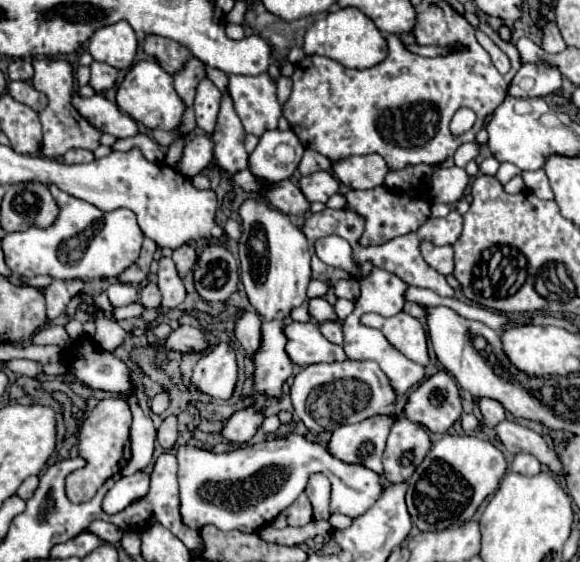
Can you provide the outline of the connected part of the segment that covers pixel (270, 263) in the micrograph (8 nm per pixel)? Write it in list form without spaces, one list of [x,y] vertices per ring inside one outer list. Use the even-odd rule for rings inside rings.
[[[246,199],[240,207],[242,217],[242,237],[238,241],[240,249],[240,269],[242,269],[242,283],[250,305],[262,317],[262,343],[260,349],[252,355],[254,363],[254,403],[246,409],[234,411],[222,427],[222,437],[232,443],[248,443],[256,431],[262,427],[264,421],[264,403],[268,399],[282,397],[282,385],[292,375],[294,367],[286,353],[284,335],[286,319],[290,317],[292,309],[306,303],[306,289],[312,279],[310,273],[310,253],[304,233],[288,221],[288,217],[280,211],[270,209],[262,199]]]

